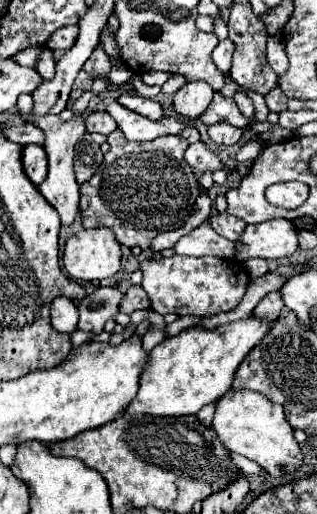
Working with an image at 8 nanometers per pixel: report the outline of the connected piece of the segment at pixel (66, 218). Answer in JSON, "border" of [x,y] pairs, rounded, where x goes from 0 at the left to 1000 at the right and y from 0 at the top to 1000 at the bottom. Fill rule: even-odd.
{"border":[[[142,224],[104,232],[104,241],[132,251],[145,263],[139,290],[151,298],[151,344],[132,352],[132,360],[120,368],[145,383],[145,391],[183,411],[196,438],[227,438],[233,422],[246,418],[252,368],[233,348],[227,313],[233,313],[233,282],[271,259],[271,247],[259,235],[265,235],[259,228],[233,228],[227,235],[208,235],[208,239],[180,237],[180,224]]]}

